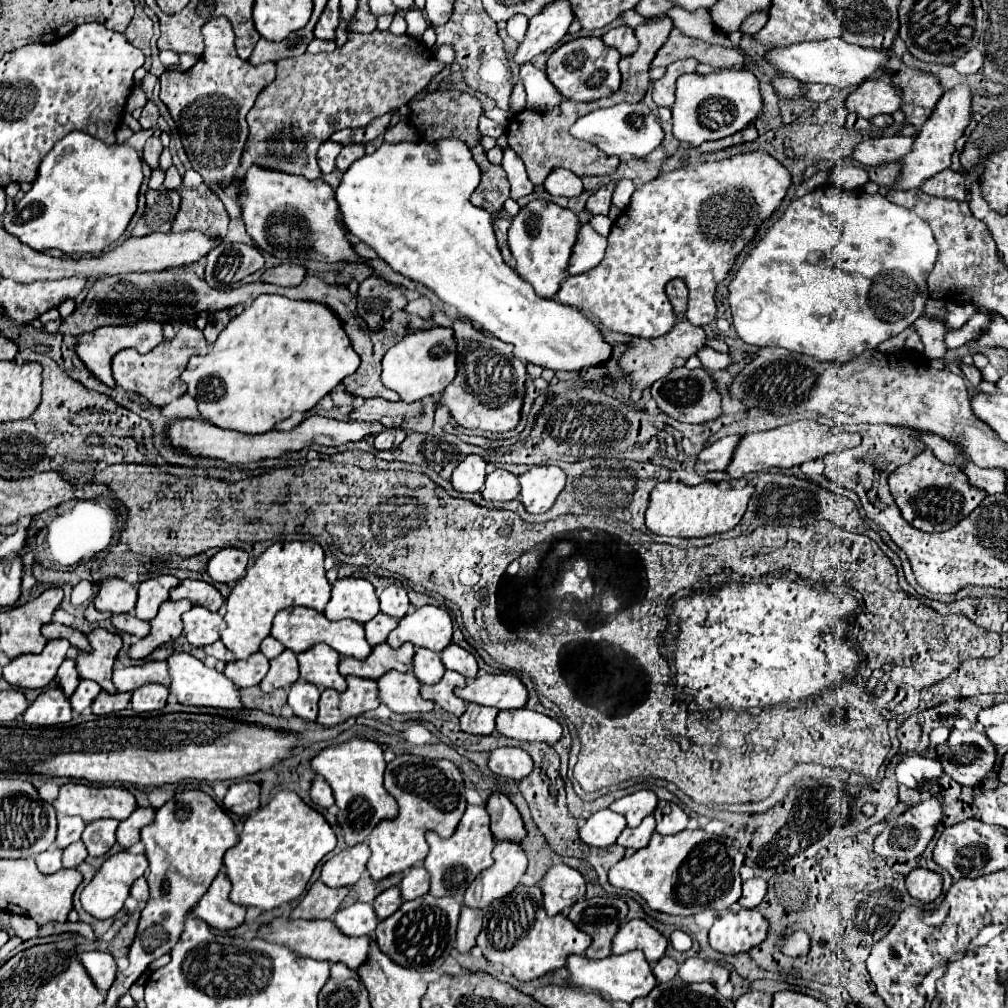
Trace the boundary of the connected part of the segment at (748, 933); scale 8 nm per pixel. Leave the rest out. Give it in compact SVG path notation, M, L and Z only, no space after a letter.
M739 910L719 916L709 930L709 944L721 954L741 954L765 942L769 922L759 910Z

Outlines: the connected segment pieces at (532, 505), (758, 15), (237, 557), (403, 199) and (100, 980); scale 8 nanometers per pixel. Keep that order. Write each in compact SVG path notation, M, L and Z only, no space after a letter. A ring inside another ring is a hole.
M533 466L519 476L519 484L519 500L523 502L525 510L529 514L543 514L553 506L563 490L565 472L559 466Z
M753 12L743 24L741 24L741 32L743 34L755 34L755 32L759 32L763 26L765 26L765 22L767 22L767 14L765 12Z
M225 548L221 552L217 552L209 566L207 572L215 582L221 584L235 584L241 578L245 578L245 570L247 570L247 560L249 554L241 548Z
M441 138L435 142L383 142L373 154L355 160L343 174L335 200L343 216L345 228L361 242L375 248L395 272L409 280L421 282L433 290L445 304L457 308L459 316L477 322L477 326L495 338L513 344L513 354L529 364L551 368L555 372L579 372L591 366L605 364L611 358L611 346L603 338L601 328L575 308L555 300L543 300L535 294L533 286L511 270L497 250L493 220L515 218L519 206L507 200L501 212L485 212L469 202L471 192L479 184L479 166L473 160L469 146L459 138Z
M83 952L83 954L77 954L77 958L97 988L107 990L113 984L117 966L115 966L115 958L111 954L107 954L107 952Z

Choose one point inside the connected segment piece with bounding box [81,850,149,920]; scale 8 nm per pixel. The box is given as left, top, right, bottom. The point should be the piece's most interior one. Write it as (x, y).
(103, 897)

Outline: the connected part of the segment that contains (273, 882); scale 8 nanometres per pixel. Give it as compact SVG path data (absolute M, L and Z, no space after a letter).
M281 790L267 806L249 814L239 834L239 844L225 852L223 864L233 884L231 900L241 906L257 906L273 910L281 904L297 900L325 854L335 848L337 840L327 820L307 806L297 792Z

